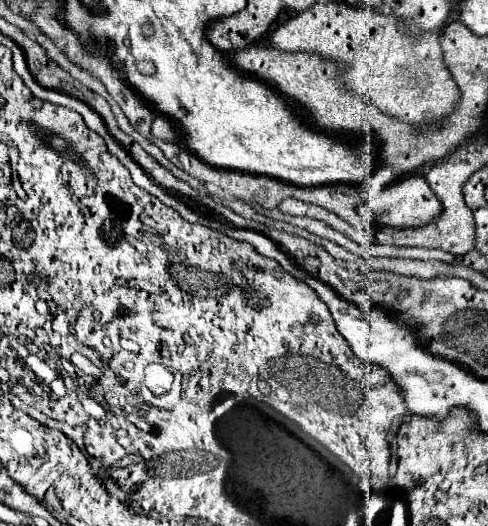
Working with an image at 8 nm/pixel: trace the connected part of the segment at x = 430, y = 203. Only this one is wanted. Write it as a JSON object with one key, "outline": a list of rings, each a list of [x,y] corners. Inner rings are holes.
{"outline":[[[410,175],[410,177],[404,177],[404,179],[400,179],[400,181],[394,181],[392,185],[384,187],[384,189],[378,191],[376,195],[368,197],[368,199],[358,207],[358,213],[360,213],[366,221],[370,221],[370,223],[406,229],[406,227],[422,227],[422,225],[428,225],[430,221],[434,221],[436,217],[440,217],[440,213],[442,213],[442,203],[440,203],[438,197],[430,191],[430,187],[426,185],[424,177]]]}

